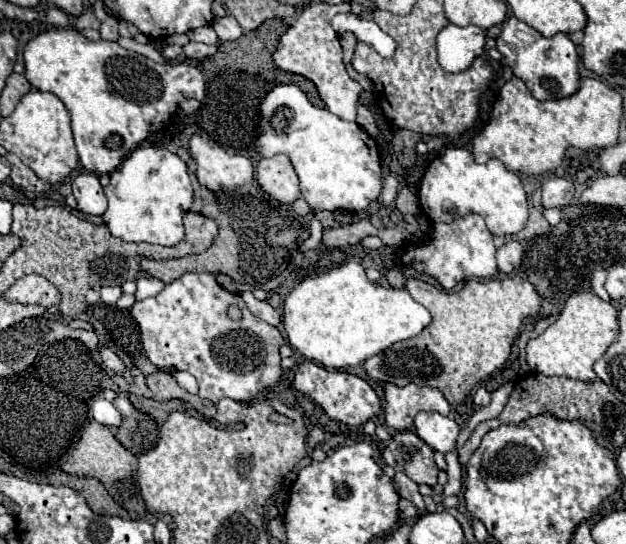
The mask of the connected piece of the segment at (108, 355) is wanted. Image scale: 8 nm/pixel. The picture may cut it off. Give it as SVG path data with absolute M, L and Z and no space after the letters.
M100 347L98 355L100 355L102 365L108 367L108 369L112 369L116 375L126 373L126 365L124 365L124 361L122 361L122 359L120 359L120 357L110 349L110 347Z

